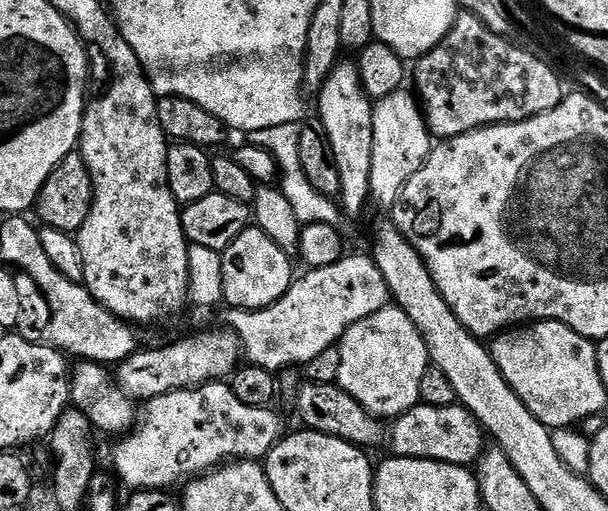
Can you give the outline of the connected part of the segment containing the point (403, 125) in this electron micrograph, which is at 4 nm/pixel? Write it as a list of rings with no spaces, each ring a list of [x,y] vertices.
[[[400,88],[373,104],[374,157],[371,158],[371,198],[384,209],[390,209],[396,203],[406,181],[424,167],[434,146],[417,98],[407,91],[409,90]]]

